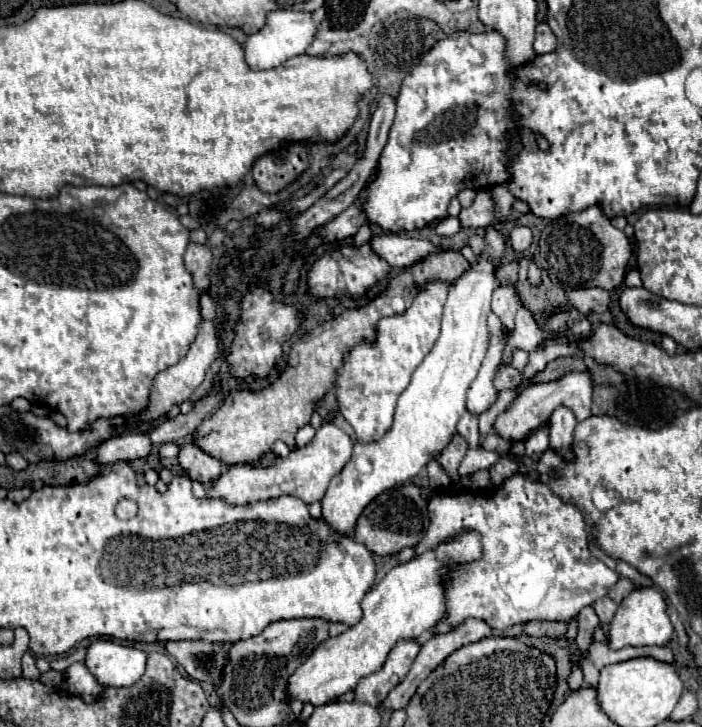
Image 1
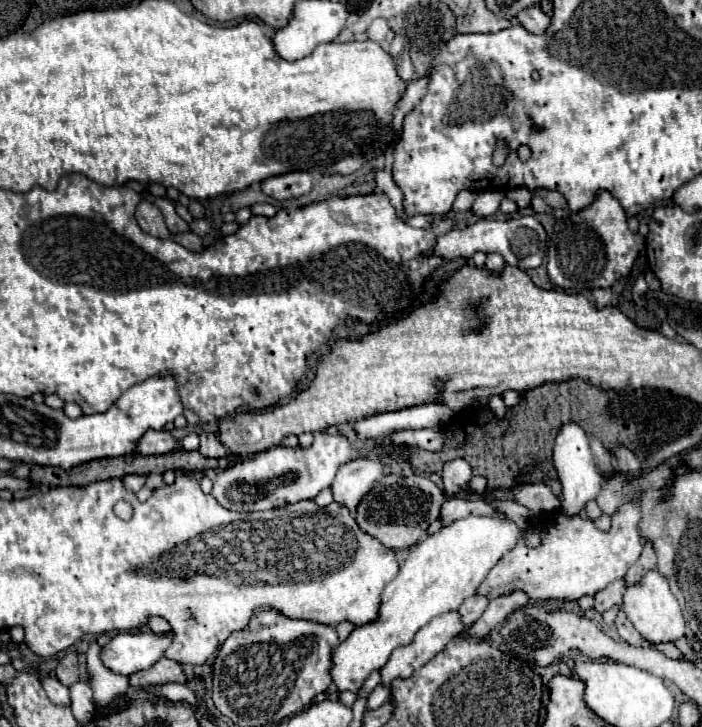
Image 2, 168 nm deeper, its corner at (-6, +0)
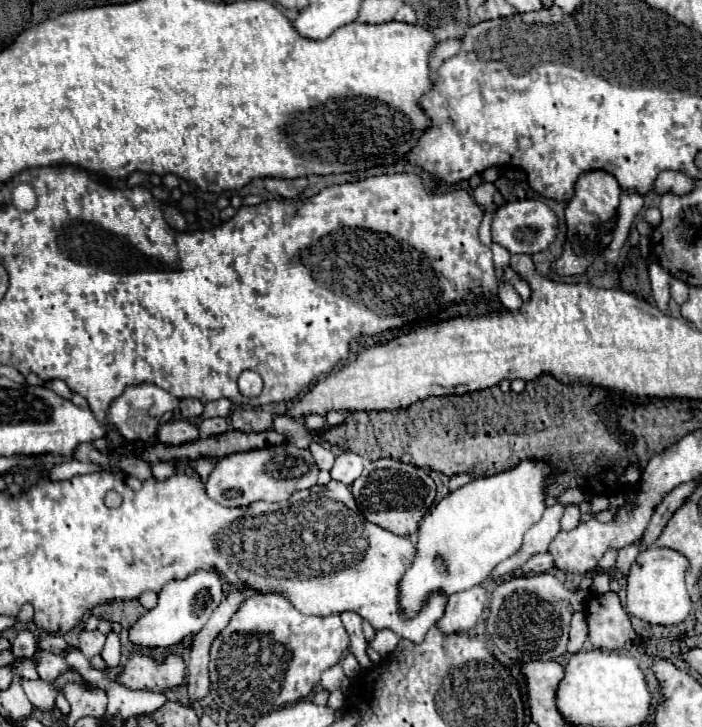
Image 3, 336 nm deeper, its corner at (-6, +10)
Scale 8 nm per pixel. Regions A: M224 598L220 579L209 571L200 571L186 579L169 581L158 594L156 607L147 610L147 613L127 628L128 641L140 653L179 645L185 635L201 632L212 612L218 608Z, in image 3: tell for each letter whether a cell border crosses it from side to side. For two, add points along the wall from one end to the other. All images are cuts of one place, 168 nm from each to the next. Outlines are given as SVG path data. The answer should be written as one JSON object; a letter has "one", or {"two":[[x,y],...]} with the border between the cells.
{"A":"one"}

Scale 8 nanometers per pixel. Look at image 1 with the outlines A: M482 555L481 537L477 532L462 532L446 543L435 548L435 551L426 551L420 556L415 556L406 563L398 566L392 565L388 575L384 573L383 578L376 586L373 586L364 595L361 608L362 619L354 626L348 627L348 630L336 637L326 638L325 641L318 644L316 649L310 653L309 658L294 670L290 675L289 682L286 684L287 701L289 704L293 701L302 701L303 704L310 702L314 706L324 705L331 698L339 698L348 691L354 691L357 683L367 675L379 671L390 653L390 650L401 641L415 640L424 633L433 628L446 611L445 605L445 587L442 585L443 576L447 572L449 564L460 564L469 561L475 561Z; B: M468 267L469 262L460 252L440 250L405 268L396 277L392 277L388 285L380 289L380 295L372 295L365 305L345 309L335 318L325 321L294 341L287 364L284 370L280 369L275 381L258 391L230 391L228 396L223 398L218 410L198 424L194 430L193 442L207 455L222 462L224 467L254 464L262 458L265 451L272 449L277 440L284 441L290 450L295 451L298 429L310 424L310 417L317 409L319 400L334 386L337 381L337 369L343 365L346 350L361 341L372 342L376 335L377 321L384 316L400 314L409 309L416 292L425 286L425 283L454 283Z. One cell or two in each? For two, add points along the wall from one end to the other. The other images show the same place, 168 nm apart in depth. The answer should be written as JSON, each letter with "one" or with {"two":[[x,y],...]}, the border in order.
{"A":"one","B":"one"}

